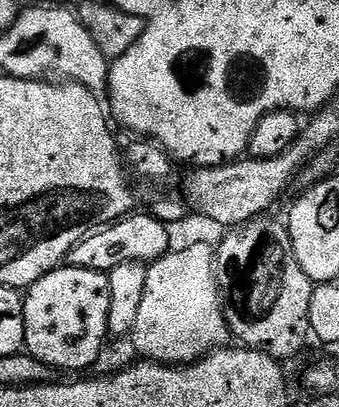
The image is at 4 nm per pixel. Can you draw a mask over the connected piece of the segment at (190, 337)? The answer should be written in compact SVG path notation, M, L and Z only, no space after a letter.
M195 245L182 252L169 251L148 268L146 293L138 308L138 321L130 342L145 360L169 365L195 363L229 342L220 287L216 283L216 253L210 245Z

